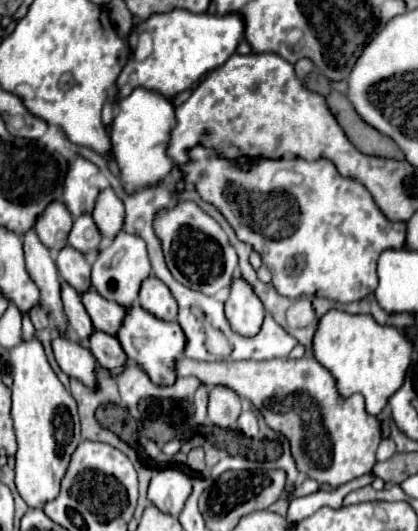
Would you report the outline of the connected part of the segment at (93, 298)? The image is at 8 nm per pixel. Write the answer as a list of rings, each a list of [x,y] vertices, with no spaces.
[[[96,290],[84,292],[82,304],[86,306],[96,330],[116,336],[116,328],[120,328],[120,320],[124,320],[124,306],[104,300]]]

